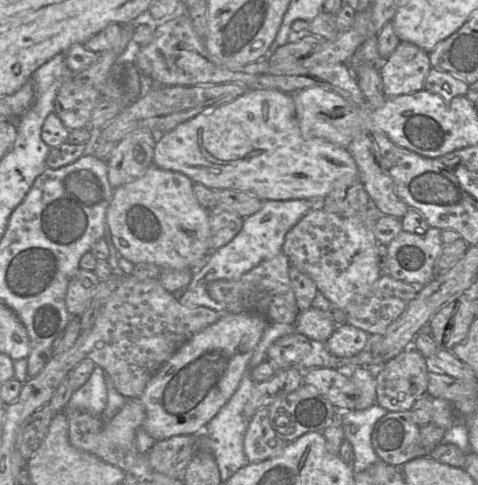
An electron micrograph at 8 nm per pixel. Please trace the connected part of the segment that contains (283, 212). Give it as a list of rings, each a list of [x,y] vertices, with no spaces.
[[[305,199],[265,200],[255,214],[245,217],[240,232],[225,246],[216,250],[199,271],[193,271],[191,282],[179,302],[186,307],[205,306],[221,313],[229,313],[225,306],[213,300],[206,289],[213,280],[237,280],[260,262],[282,252],[285,236],[309,211],[318,207],[320,201]]]

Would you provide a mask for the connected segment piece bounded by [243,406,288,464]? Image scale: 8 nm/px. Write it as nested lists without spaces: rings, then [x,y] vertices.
[[[268,407],[259,408],[251,417],[244,436],[244,453],[248,464],[279,455],[287,446],[271,425]]]

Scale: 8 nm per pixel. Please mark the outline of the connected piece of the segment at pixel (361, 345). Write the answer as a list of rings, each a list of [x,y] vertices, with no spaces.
[[[338,324],[325,341],[328,351],[338,357],[350,357],[363,351],[370,340],[365,331],[350,324]]]

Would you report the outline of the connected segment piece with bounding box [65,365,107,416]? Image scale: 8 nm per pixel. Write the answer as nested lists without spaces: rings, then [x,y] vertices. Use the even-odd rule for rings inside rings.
[[[96,365],[88,381],[73,392],[65,408],[101,416],[107,404],[105,375],[104,369]]]

